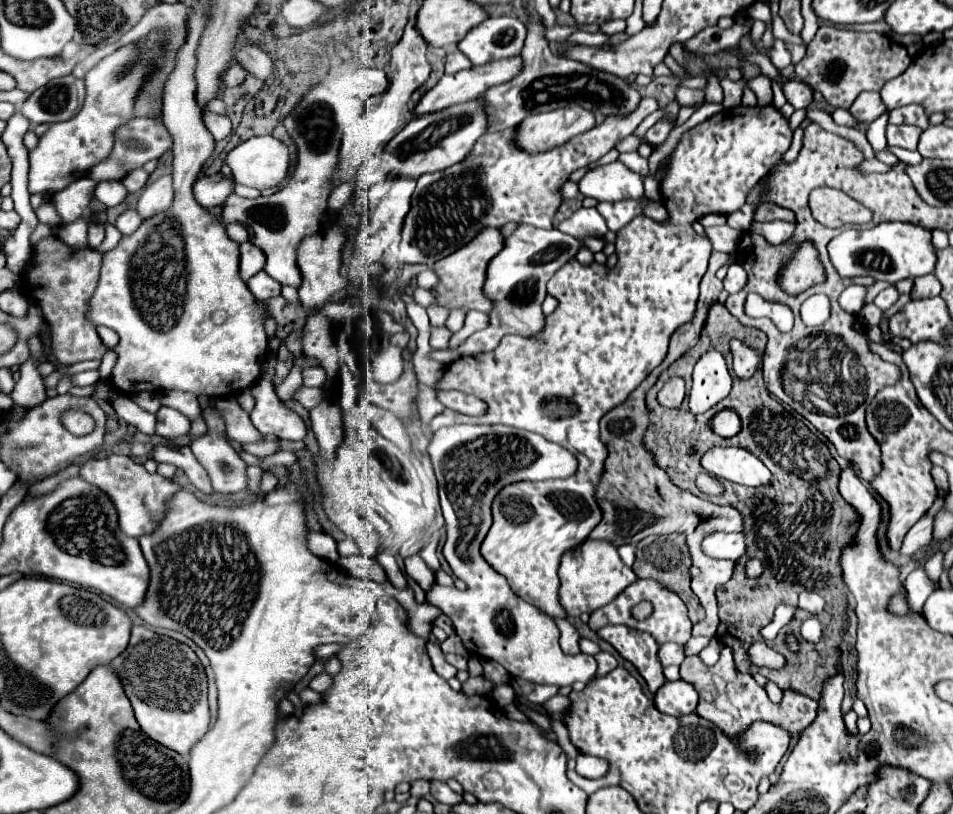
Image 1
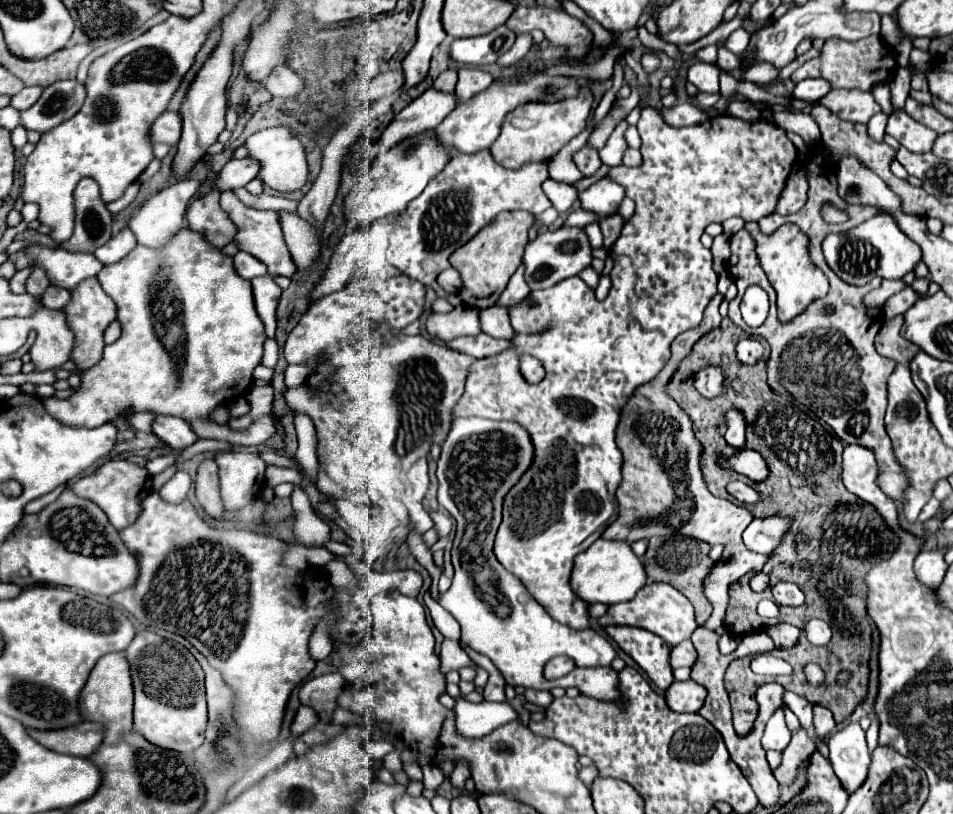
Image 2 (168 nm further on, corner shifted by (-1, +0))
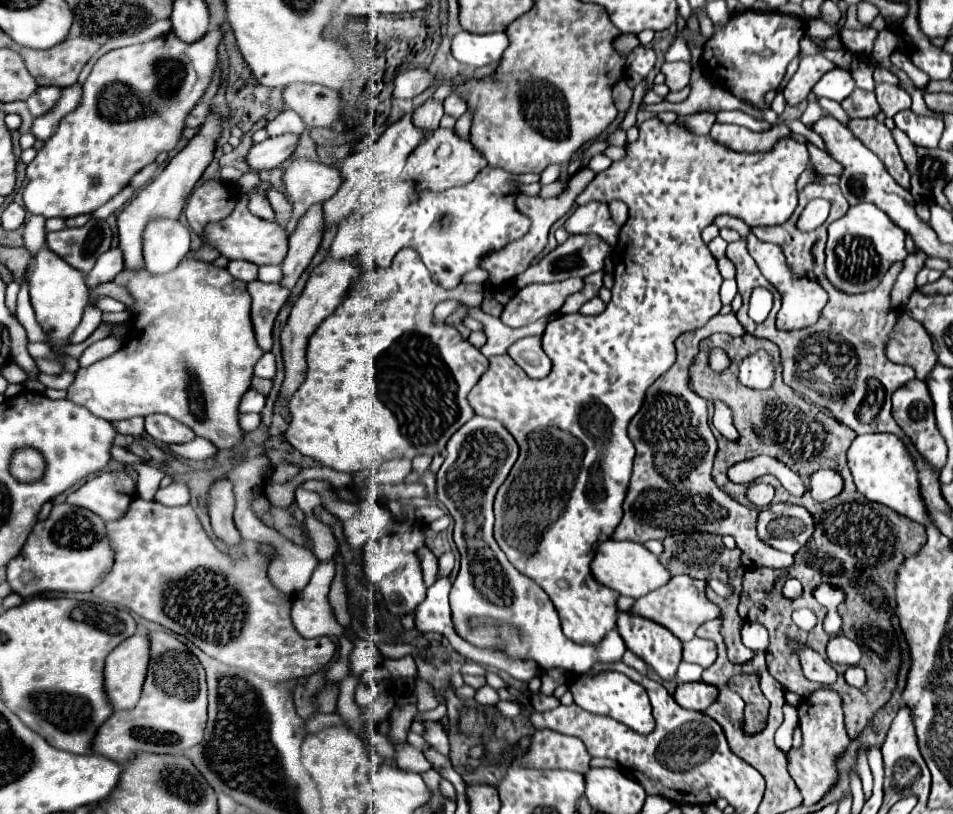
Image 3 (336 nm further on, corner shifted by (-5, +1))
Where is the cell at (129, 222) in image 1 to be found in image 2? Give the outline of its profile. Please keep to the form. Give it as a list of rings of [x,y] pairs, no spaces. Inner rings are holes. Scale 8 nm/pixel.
[[[124,227],[118,235],[114,235],[106,245],[98,247],[94,251],[94,255],[104,263],[104,265],[110,265],[110,263],[116,263],[120,261],[124,255],[128,255],[134,247],[136,247],[136,237],[134,233],[130,233],[128,227]]]

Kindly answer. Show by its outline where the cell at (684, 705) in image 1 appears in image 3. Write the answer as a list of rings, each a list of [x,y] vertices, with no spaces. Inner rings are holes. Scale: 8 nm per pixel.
[[[686,682],[678,684],[674,692],[674,700],[686,710],[704,712],[718,698],[718,688],[706,682]]]

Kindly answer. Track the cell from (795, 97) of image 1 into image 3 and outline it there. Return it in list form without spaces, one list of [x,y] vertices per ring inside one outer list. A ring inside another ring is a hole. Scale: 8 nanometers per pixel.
[[[834,68],[830,72],[826,72],[818,84],[814,86],[814,92],[820,98],[830,98],[836,102],[842,102],[846,96],[850,96],[850,92],[856,88],[854,78],[850,74],[850,70],[846,68]]]

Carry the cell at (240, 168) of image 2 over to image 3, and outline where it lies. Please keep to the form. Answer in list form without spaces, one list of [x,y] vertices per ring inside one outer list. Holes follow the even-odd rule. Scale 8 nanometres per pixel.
[[[282,134],[282,136],[268,138],[268,140],[252,146],[246,162],[254,170],[272,170],[294,154],[298,140],[300,140],[300,136],[294,136],[294,134]]]

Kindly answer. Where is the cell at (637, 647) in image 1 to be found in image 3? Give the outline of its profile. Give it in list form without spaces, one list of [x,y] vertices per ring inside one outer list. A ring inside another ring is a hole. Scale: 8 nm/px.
[[[620,612],[616,624],[618,624],[618,634],[622,636],[622,640],[630,652],[634,652],[650,668],[654,668],[660,678],[674,680],[678,664],[682,660],[682,642],[668,628],[662,628],[662,624],[658,624],[654,620],[646,620],[644,616],[638,616],[632,612]]]

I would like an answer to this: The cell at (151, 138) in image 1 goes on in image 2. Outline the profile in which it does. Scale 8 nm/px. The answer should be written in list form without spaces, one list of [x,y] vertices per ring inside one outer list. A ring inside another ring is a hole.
[[[176,111],[172,113],[162,113],[162,117],[158,117],[154,121],[154,125],[150,125],[150,143],[166,143],[170,147],[174,147],[180,141],[180,133],[182,133],[182,125],[180,125],[180,115]]]

